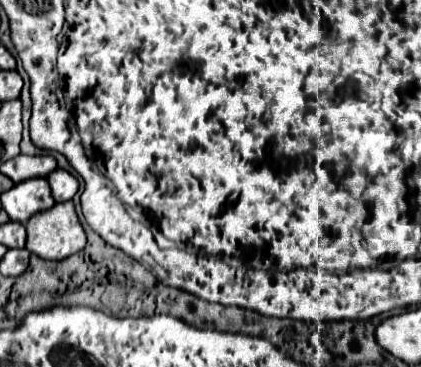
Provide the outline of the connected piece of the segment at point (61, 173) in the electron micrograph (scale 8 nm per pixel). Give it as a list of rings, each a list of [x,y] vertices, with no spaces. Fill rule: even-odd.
[[[61,168],[53,170],[47,176],[47,182],[51,186],[51,194],[53,194],[55,202],[67,202],[67,200],[71,200],[77,194],[77,188],[79,188],[77,178],[71,176],[67,170],[61,170]]]

